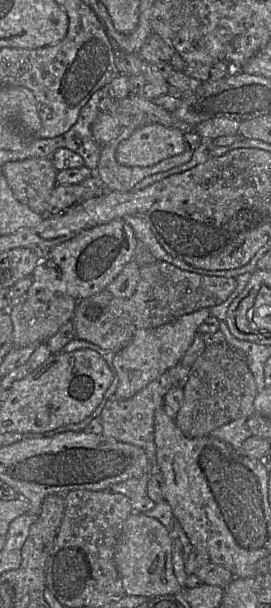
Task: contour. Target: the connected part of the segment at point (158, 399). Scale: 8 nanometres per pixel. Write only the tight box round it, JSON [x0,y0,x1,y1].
[99,371,172,461]

